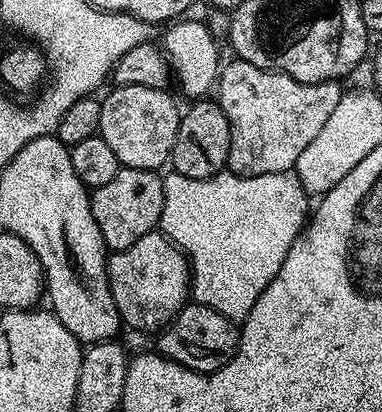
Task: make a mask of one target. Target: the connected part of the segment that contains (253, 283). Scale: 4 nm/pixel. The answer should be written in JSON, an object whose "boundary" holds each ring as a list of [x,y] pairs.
{"boundary":[[[291,170],[248,178],[230,172],[220,172],[212,178],[190,178],[174,172],[168,175],[163,178],[163,207],[158,229],[187,255],[191,264],[190,297],[205,304],[205,308],[213,308],[213,312],[221,312],[221,316],[232,322],[242,323],[253,304],[257,304],[257,296],[261,296],[277,272],[281,272],[281,264],[285,264],[293,240],[303,231],[309,217],[309,195]]]}

